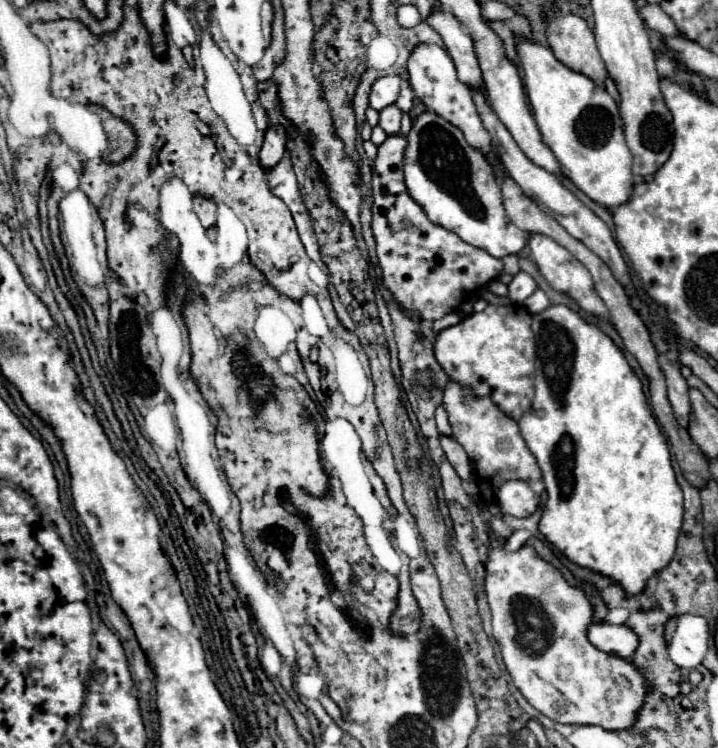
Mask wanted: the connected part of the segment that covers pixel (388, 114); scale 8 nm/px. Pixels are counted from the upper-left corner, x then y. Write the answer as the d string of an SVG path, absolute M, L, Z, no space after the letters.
M395 105L380 113L380 127L386 135L400 135L402 112Z

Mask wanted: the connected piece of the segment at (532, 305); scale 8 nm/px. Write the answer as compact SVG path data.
M536 289L536 291L524 301L524 307L526 307L530 313L540 313L540 311L544 311L548 305L550 305L548 295L546 295L542 289Z

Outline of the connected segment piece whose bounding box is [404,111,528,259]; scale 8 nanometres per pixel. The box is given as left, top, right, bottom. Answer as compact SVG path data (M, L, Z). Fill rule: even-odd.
M426 111L412 123L412 129L406 137L406 187L432 223L454 231L466 243L486 249L492 257L498 259L520 253L524 249L528 233L508 219L492 165L478 149L466 143L458 127L454 127L440 115Z

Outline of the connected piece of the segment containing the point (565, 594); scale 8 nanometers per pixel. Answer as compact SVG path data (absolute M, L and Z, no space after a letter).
M490 533L490 551L486 561L486 595L492 609L494 639L498 641L504 665L512 677L516 689L526 697L526 701L558 723L572 725L598 725L610 731L630 729L638 721L638 711L642 709L644 697L650 691L650 683L640 675L632 661L604 653L596 649L588 639L586 631L592 623L594 607L590 597L580 587L572 587L560 569L544 561L534 547L522 545L516 551L508 551L502 537Z

